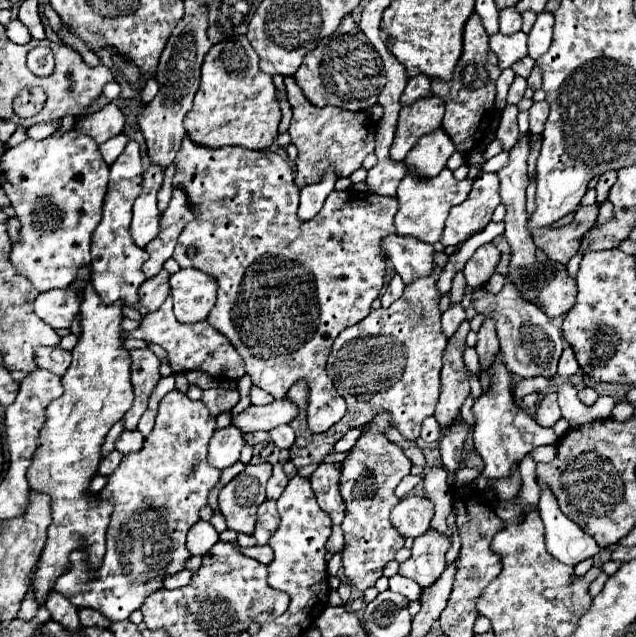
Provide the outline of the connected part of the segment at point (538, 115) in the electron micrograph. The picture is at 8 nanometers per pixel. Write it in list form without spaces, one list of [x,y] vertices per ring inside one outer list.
[[[540,101],[540,103],[532,105],[532,109],[530,109],[530,133],[532,135],[542,135],[548,113],[550,113],[550,107],[548,107],[546,101]]]

